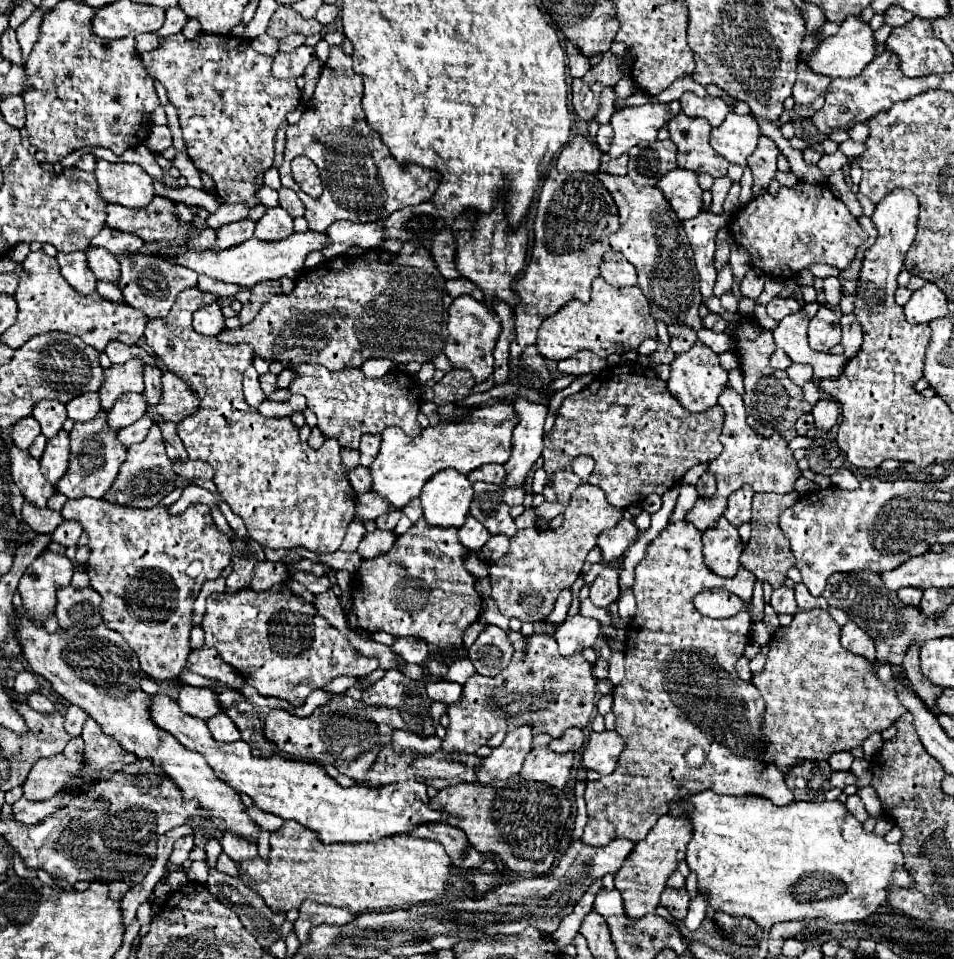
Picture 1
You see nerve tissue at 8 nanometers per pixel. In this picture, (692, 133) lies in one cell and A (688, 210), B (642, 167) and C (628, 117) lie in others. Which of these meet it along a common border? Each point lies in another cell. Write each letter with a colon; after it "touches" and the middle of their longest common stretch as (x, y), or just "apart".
A: touches (688, 170)
B: touches (676, 151)
C: touches (673, 116)

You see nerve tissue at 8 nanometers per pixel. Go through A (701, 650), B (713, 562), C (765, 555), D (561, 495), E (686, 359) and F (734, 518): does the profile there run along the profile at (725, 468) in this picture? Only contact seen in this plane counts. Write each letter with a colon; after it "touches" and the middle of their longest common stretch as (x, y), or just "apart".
A: touches (692, 526)
B: touches (713, 527)
C: touches (774, 492)
D: touches (720, 433)
E: touches (720, 393)
F: touches (734, 491)

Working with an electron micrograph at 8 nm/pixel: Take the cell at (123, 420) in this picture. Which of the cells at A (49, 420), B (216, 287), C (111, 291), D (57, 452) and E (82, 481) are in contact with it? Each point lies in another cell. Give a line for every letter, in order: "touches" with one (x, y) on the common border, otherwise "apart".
A: apart
B: apart
C: apart
D: apart
E: touches (109, 424)

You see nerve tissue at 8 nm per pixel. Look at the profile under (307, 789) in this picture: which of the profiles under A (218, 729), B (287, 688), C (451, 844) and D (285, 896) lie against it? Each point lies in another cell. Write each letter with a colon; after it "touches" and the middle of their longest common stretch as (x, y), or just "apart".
A: touches (215, 738)
B: apart
C: touches (429, 823)
D: touches (340, 842)

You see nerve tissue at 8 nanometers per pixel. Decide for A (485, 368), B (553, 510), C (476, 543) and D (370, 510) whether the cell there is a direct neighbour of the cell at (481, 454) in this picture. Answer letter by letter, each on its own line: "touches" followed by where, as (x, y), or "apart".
A: apart
B: apart
C: apart
D: touches (385, 497)

